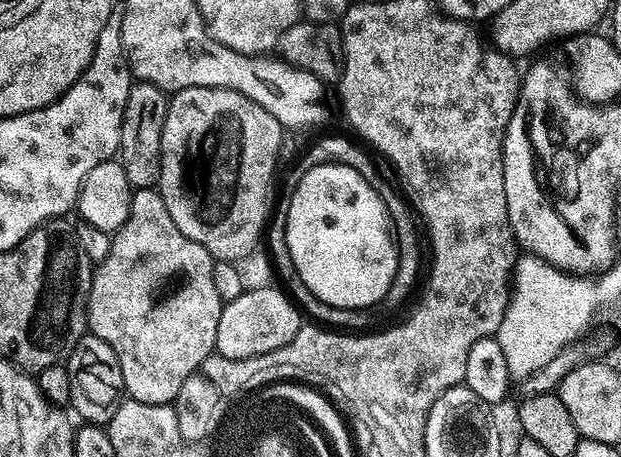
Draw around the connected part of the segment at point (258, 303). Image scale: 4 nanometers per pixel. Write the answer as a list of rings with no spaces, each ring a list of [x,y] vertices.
[[[282,287],[249,288],[237,298],[226,301],[221,310],[221,322],[217,322],[215,352],[225,358],[253,358],[257,354],[269,354],[297,334],[301,326],[300,309],[294,299]]]

